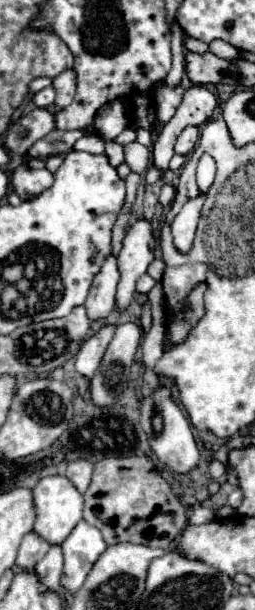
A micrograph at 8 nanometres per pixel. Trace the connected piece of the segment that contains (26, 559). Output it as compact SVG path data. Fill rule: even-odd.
M29 532L23 536L21 546L19 546L19 554L17 554L17 566L25 568L25 570L33 570L37 560L41 560L41 556L45 556L45 552L49 550L49 542L45 542L37 532Z

